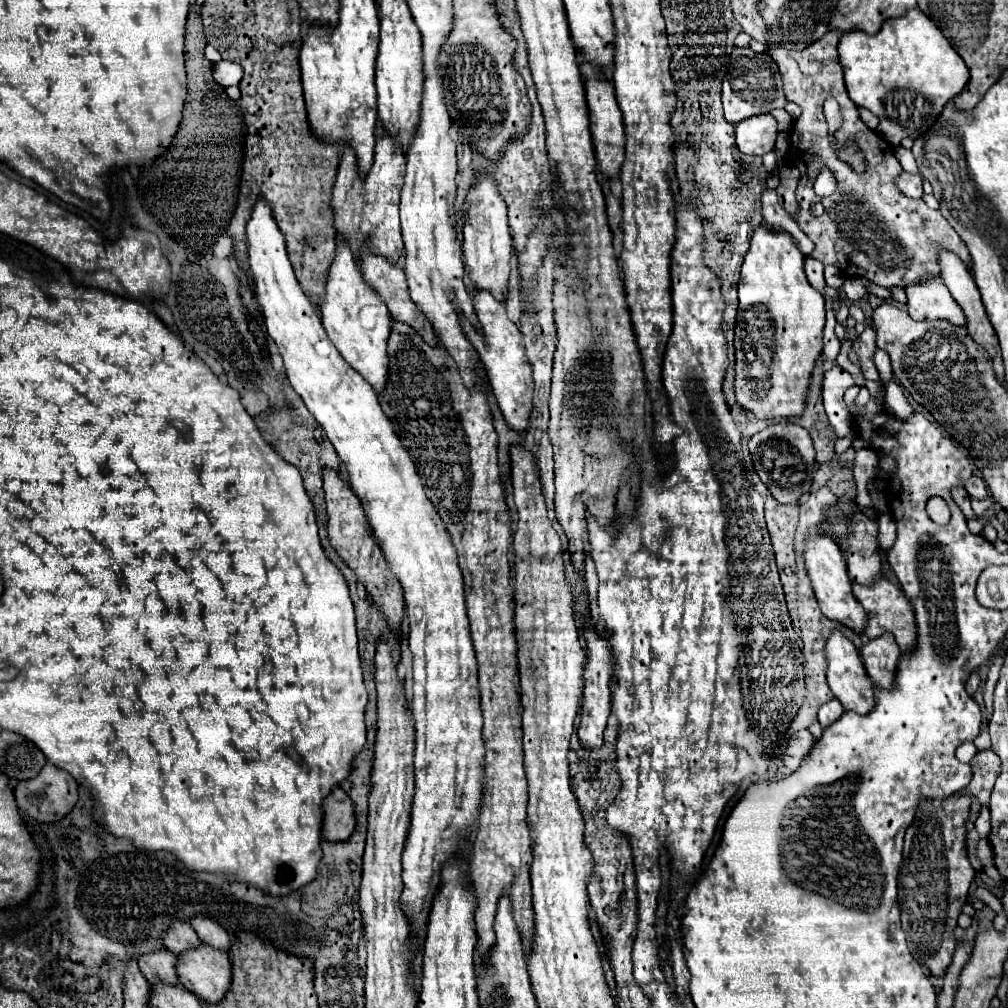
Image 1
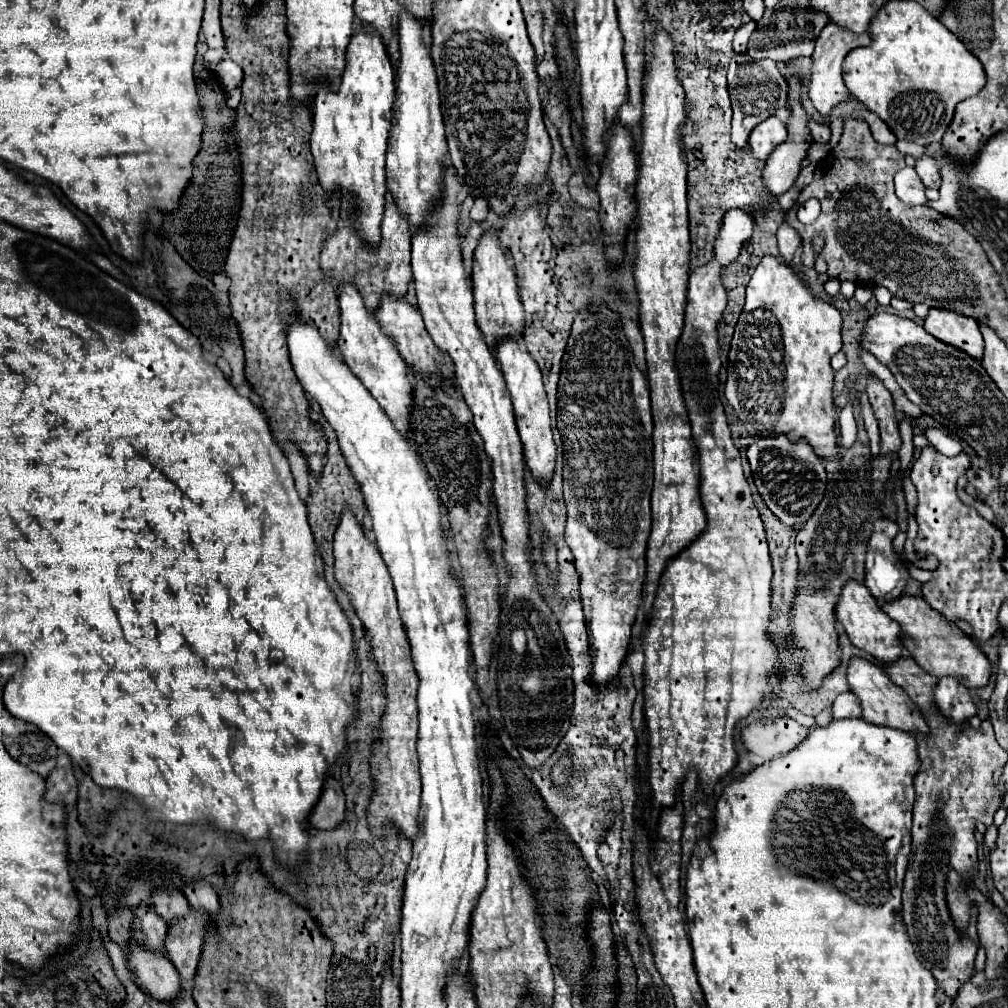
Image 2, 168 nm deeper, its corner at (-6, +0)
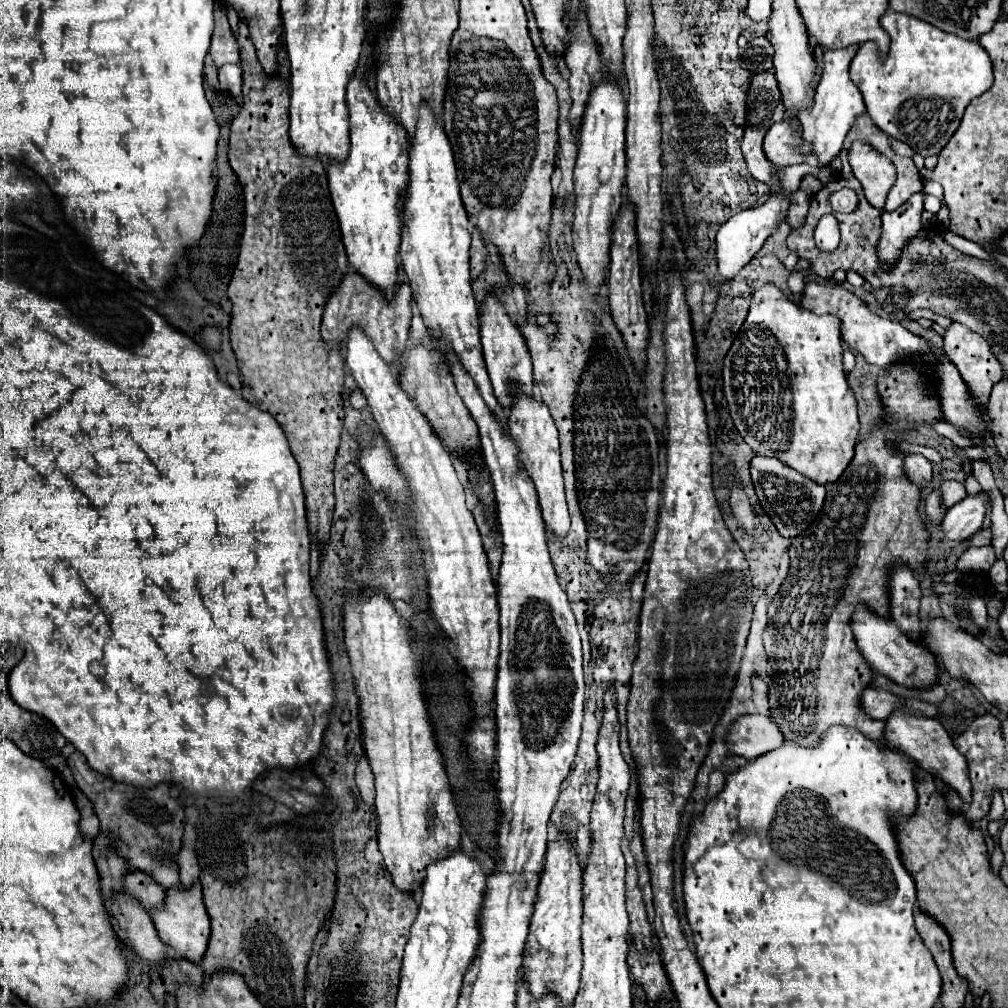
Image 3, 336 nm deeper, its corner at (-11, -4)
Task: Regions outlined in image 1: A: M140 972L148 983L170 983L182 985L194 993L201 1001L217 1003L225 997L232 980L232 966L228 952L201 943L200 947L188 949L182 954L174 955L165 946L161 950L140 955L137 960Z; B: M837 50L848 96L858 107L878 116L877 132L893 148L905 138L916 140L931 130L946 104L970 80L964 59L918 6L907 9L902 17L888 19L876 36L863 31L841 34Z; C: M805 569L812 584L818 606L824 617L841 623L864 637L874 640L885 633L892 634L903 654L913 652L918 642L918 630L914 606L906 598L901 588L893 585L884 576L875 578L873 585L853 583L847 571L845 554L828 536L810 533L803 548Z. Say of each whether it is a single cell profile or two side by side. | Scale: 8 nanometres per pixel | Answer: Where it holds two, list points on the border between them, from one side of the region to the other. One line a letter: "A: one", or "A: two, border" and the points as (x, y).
A: two, border (177, 956), (175, 974), (179, 983)
B: one
C: two, border (853, 583), (853, 595), (867, 615), (866, 625), (862, 632), (863, 636)

